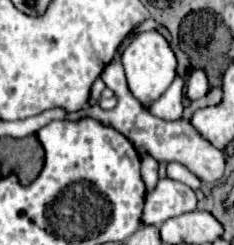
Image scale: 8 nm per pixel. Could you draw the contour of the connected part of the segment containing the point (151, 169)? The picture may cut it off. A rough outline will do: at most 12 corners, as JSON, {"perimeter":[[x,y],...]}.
{"perimeter":[[142,154],[142,180],[146,192],[158,184],[158,162]]}

